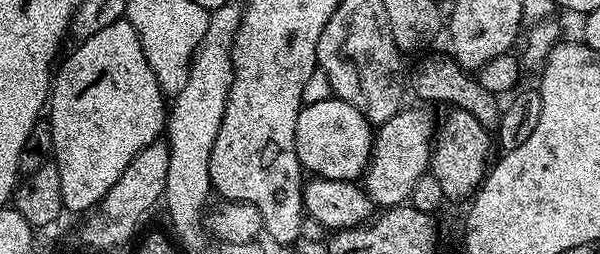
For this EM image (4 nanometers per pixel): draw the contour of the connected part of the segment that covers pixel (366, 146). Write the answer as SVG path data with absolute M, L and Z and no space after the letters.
M344 100L303 103L296 118L296 154L303 169L315 177L357 181L370 165L375 135L369 118Z

